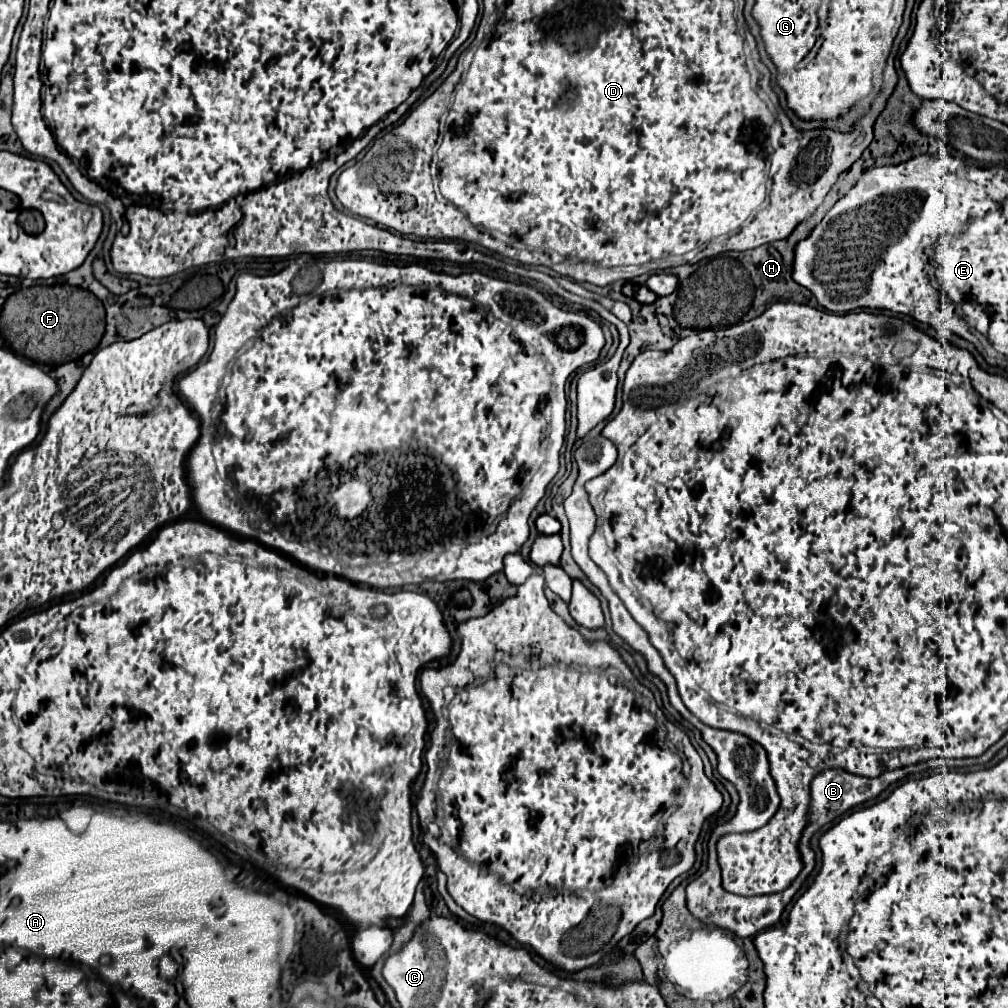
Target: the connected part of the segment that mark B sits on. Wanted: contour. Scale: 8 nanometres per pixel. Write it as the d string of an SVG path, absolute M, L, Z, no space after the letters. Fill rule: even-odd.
M938 758L921 762L914 765L908 765L908 767L900 767L900 769L892 769L892 771L886 771L882 773L880 777L874 777L874 779L868 779L868 777L858 777L858 775L852 775L852 773L846 773L844 769L826 769L822 773L818 773L812 783L810 783L810 821L808 821L808 827L804 827L804 835L800 837L800 857L804 857L804 869L808 869L808 875L810 871L814 869L814 851L810 849L810 837L824 825L824 823L830 823L832 819L836 819L838 815L846 813L848 809L868 801L868 799L874 799L878 797L888 785L892 785L894 781L898 779L904 779L912 773L920 773L920 771L926 771L930 768L936 768L938 766L946 766L946 759Z

